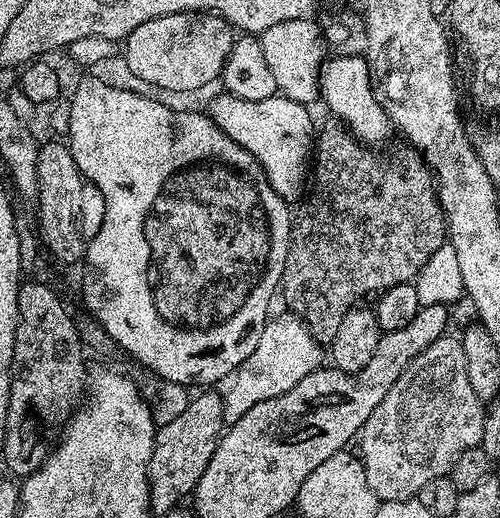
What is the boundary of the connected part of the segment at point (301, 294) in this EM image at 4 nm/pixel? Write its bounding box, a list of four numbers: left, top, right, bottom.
[207,93,443,344]

